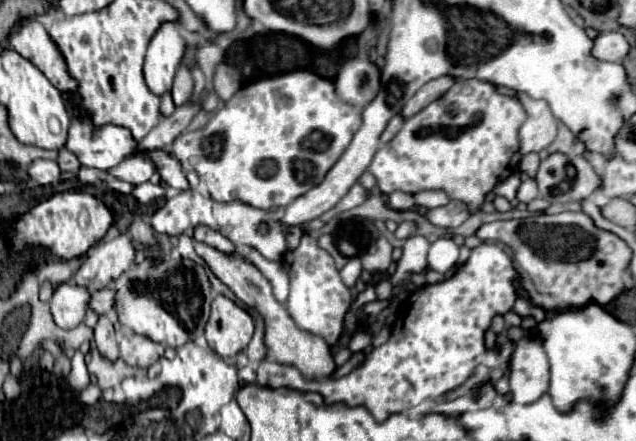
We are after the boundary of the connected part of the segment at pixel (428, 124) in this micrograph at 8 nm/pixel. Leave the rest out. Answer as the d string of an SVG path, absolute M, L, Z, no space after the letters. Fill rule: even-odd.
M477 78L457 80L439 100L405 120L403 128L393 136L393 140L377 150L369 170L377 178L377 186L383 194L391 194L395 190L409 194L417 194L421 190L443 190L451 200L463 202L469 214L477 214L485 202L485 196L519 166L521 154L517 134L525 118L527 112L523 104L515 98L497 94L495 84Z

